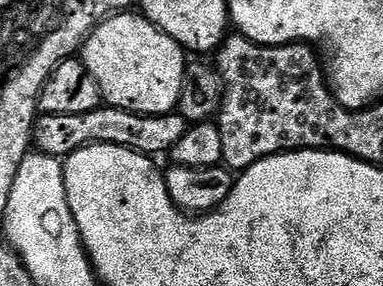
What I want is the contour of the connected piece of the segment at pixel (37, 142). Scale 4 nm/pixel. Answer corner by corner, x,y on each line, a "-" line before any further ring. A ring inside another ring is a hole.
103,105
92,109
92,113
52,113
39,114
34,120
32,147
39,155
51,155
53,159
65,160
67,155
94,143
100,145
120,145
132,149
141,155
151,157
165,156
180,141
187,129
186,118
177,113
168,115
137,115
120,109

